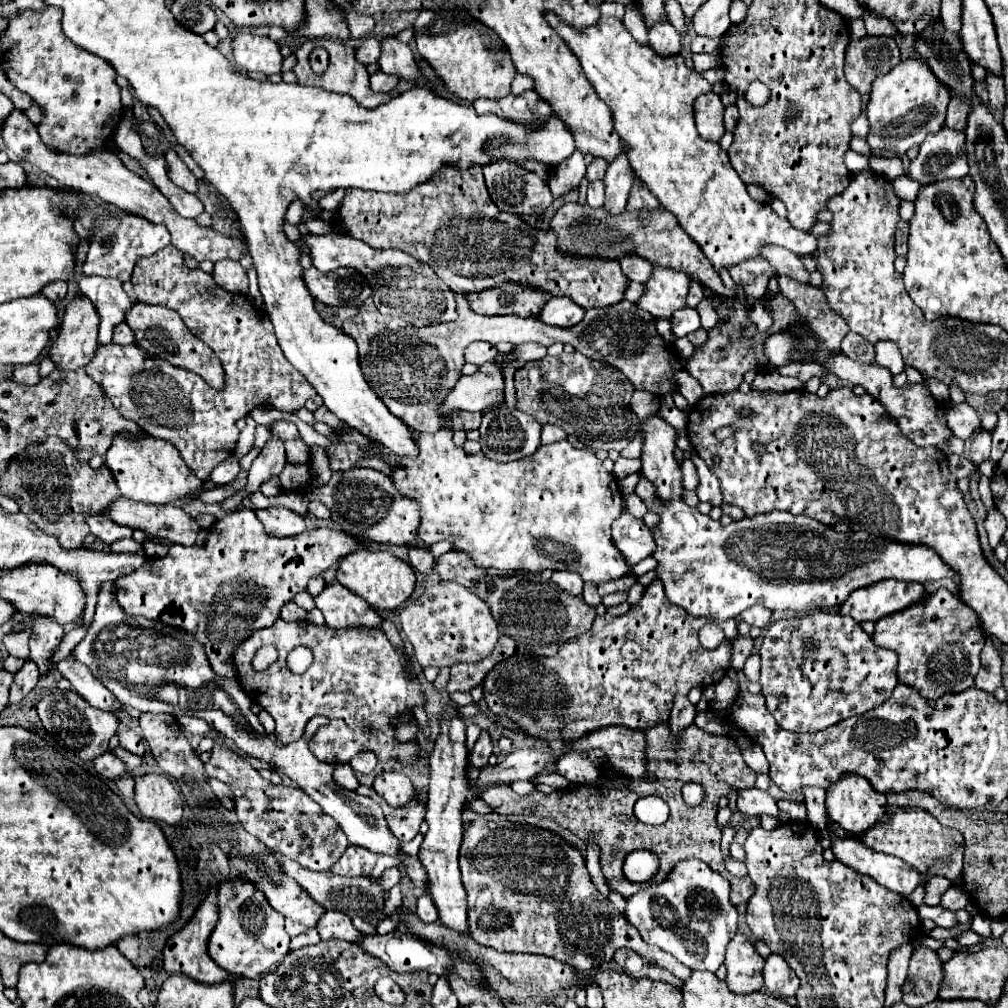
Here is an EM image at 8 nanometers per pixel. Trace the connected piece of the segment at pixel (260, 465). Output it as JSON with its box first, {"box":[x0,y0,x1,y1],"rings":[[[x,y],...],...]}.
{"box":[221,435,285,511],"rings":[[[271,435],[271,441],[261,449],[261,453],[257,455],[257,459],[253,461],[249,475],[247,475],[247,485],[243,489],[239,489],[233,497],[225,499],[221,503],[221,507],[225,511],[237,509],[241,507],[243,501],[249,499],[251,493],[259,491],[259,487],[269,481],[273,475],[279,475],[281,469],[285,467],[285,449],[283,449],[283,441],[279,437]]]}

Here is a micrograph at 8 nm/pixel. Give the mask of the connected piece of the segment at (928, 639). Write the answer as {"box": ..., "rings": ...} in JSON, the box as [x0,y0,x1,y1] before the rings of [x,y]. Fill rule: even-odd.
{"box":[873,589,985,699],"rings":[[[939,589],[937,593],[929,595],[921,605],[913,605],[909,609],[903,609],[901,613],[895,613],[893,617],[883,617],[875,623],[873,641],[879,647],[891,649],[899,657],[899,683],[909,685],[921,693],[925,699],[939,699],[947,693],[961,693],[973,685],[973,679],[979,671],[979,653],[983,649],[985,637],[979,629],[977,615],[959,601],[957,595],[953,595],[947,589]]]}

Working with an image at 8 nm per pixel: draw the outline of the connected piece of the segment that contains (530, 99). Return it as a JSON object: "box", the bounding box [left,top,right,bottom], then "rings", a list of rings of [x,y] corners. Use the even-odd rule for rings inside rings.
{"box":[473,91,553,127],"rings":[[[535,91],[523,93],[519,97],[515,95],[507,95],[499,101],[489,101],[489,99],[477,99],[473,103],[477,113],[495,113],[501,119],[513,121],[513,123],[521,123],[527,127],[541,127],[551,115],[553,109],[549,107],[549,103],[545,99],[541,99]]]}

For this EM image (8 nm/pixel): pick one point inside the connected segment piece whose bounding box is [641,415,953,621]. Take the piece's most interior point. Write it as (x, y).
(781, 561)

